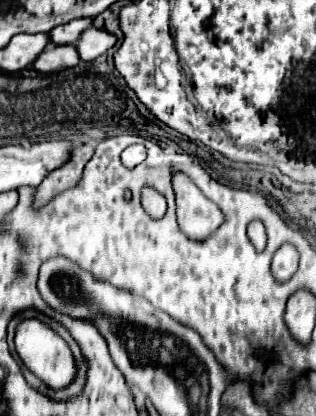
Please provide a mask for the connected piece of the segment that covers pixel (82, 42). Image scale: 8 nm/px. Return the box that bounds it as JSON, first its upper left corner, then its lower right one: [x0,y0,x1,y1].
[76,28,116,62]

